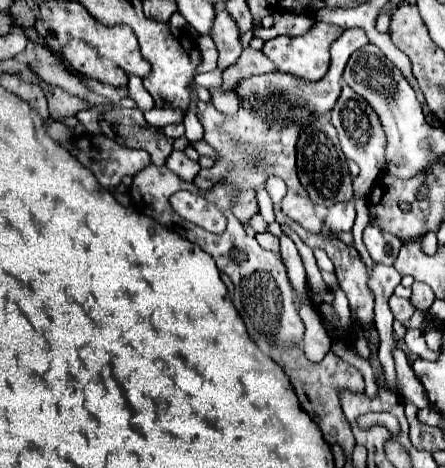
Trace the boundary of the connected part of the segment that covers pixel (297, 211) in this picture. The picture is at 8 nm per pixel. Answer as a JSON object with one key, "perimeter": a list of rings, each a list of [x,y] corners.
{"perimeter":[[[347,28],[345,34],[333,42],[331,66],[325,78],[321,78],[321,82],[305,82],[301,78],[293,78],[281,72],[245,78],[243,82],[237,84],[237,94],[241,94],[241,110],[237,114],[221,114],[211,102],[197,102],[197,118],[205,128],[205,142],[217,150],[218,158],[213,168],[199,170],[193,184],[203,192],[209,192],[218,183],[238,186],[241,192],[232,212],[240,222],[247,223],[259,213],[254,187],[265,185],[263,177],[247,176],[246,169],[250,166],[250,159],[240,152],[240,148],[249,144],[253,146],[253,150],[256,150],[252,156],[253,159],[257,161],[265,159],[265,162],[269,162],[269,170],[265,170],[265,174],[279,176],[287,184],[287,194],[281,200],[281,212],[289,216],[293,222],[301,224],[307,232],[319,232],[323,222],[319,216],[315,216],[315,208],[297,178],[297,140],[299,140],[299,132],[303,130],[303,126],[309,126],[309,122],[317,118],[319,110],[333,110],[339,98],[339,90],[341,90],[343,68],[349,56],[355,50],[363,48],[365,44],[369,44],[365,30]]]}

